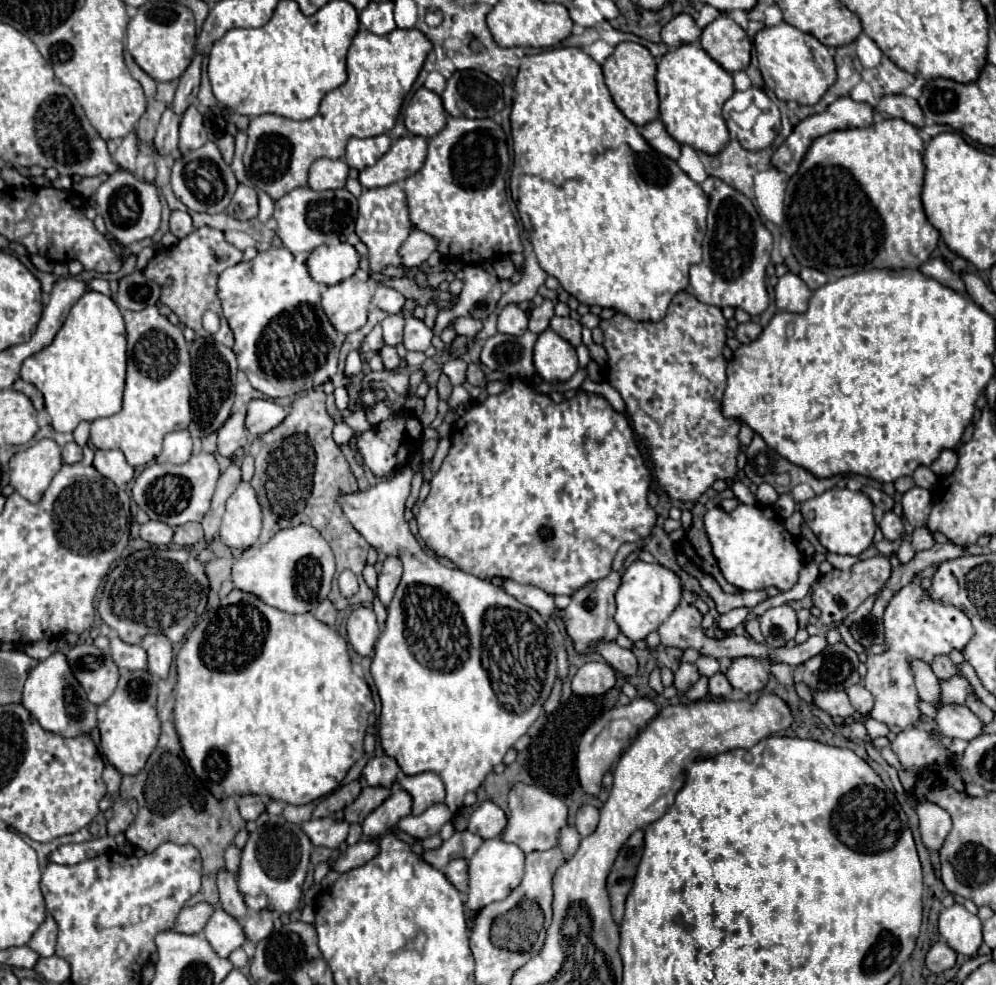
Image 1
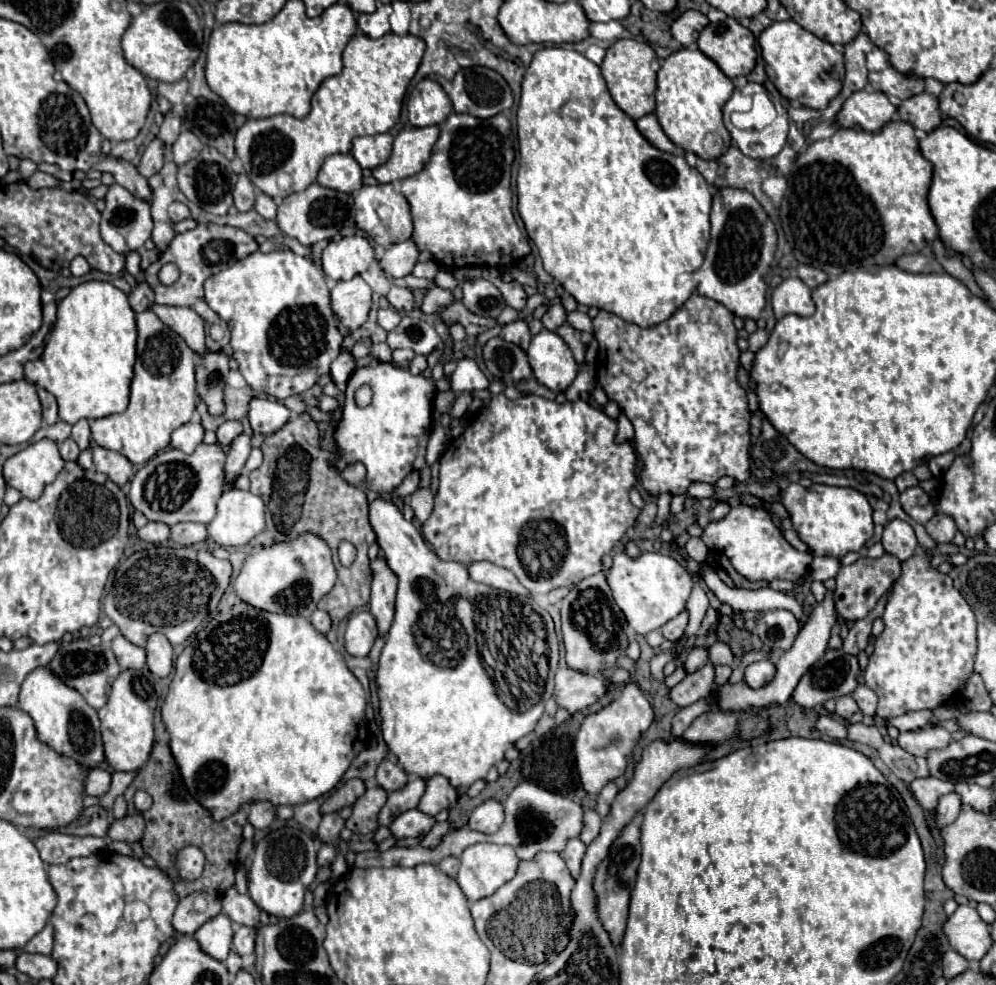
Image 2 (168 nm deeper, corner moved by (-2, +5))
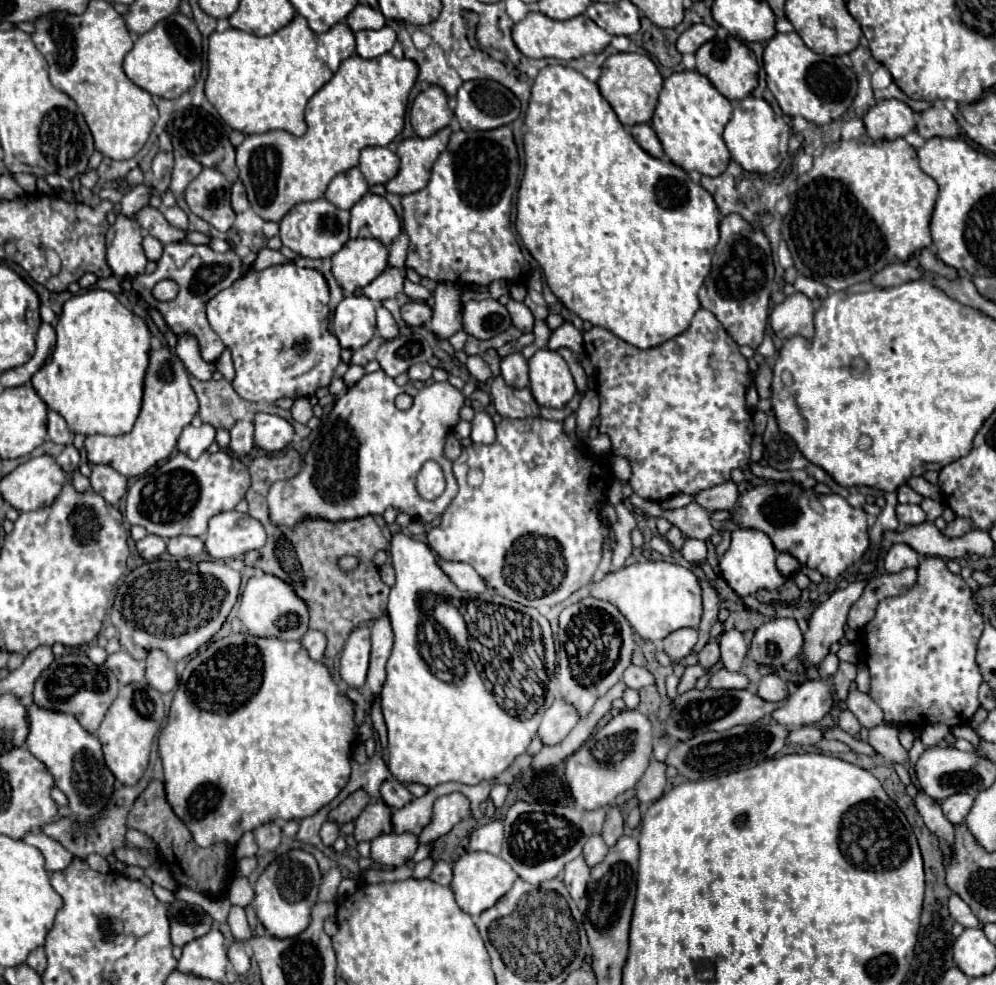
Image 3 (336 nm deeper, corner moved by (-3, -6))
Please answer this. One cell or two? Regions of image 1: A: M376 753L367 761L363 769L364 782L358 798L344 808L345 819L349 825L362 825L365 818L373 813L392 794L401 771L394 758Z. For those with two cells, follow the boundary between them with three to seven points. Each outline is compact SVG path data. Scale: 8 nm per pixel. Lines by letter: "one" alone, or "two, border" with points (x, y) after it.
A: two, border (364, 784), (381, 785), (391, 789)

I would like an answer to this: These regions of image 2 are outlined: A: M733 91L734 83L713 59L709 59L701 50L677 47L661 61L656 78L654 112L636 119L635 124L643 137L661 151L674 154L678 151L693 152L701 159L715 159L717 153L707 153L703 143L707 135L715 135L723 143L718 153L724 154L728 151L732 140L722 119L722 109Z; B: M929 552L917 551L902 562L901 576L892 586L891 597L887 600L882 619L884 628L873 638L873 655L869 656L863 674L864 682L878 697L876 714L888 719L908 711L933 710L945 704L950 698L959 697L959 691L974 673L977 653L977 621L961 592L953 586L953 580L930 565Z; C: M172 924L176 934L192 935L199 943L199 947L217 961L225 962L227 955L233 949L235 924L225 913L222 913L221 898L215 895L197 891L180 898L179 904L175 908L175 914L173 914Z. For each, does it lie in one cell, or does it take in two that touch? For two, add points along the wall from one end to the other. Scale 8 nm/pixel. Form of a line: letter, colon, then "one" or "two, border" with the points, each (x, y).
A: two, border (654, 111), (664, 134), (679, 150)
B: one
C: two, border (221, 912), (207, 920), (193, 935)

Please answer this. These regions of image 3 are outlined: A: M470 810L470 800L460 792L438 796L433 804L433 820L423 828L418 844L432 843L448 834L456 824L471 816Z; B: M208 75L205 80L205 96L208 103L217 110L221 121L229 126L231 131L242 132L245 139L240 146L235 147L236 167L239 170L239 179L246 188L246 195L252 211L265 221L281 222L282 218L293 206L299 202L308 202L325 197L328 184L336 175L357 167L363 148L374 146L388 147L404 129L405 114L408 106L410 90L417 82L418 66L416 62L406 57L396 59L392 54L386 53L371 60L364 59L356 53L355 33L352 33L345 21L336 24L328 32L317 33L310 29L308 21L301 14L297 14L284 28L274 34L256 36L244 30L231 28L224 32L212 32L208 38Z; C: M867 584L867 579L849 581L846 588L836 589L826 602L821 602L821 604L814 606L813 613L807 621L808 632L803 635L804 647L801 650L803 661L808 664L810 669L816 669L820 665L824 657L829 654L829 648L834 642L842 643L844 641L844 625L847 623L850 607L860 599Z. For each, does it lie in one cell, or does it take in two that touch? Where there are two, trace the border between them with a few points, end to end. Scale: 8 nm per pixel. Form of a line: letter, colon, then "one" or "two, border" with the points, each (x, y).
A: one
B: two, border (356, 55), (346, 58), (306, 103), (306, 128), (302, 135), (271, 129), (245, 136)
C: one

